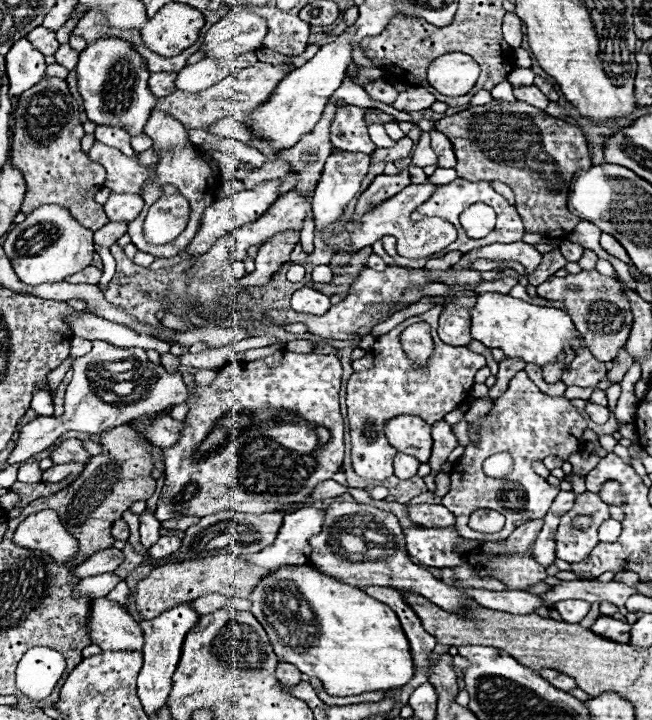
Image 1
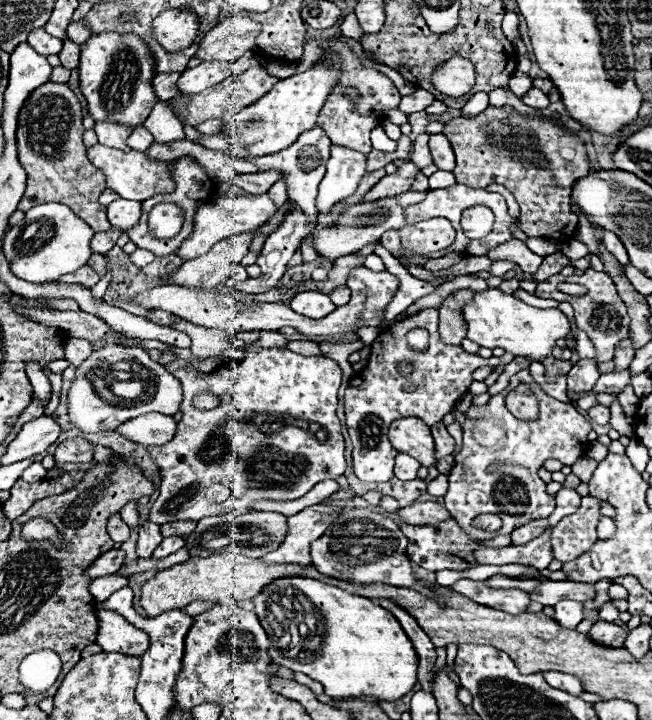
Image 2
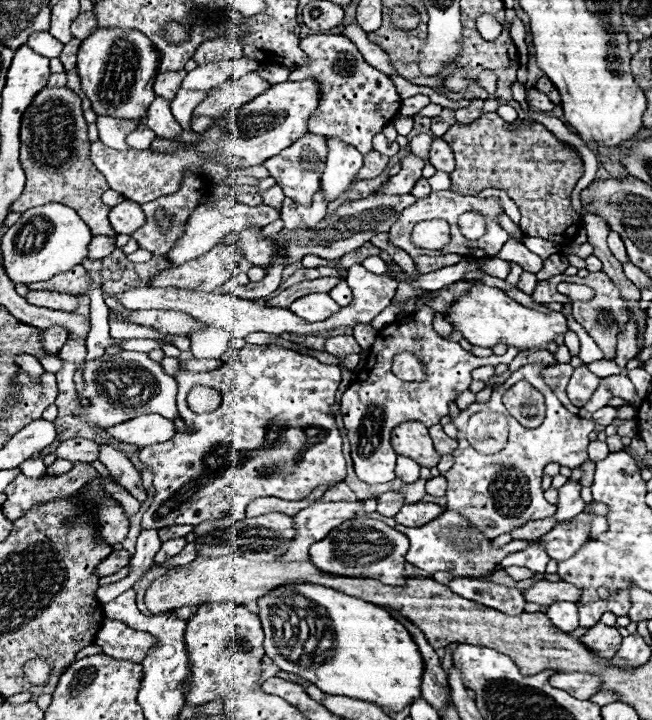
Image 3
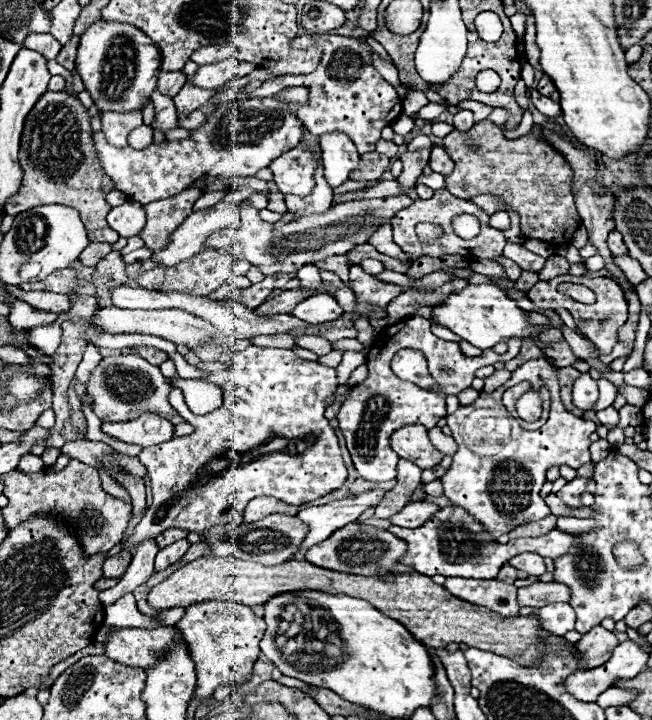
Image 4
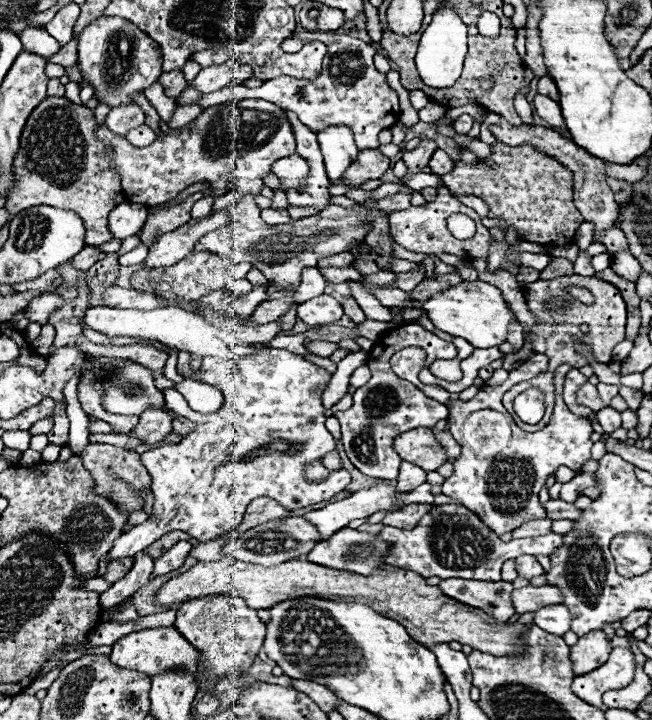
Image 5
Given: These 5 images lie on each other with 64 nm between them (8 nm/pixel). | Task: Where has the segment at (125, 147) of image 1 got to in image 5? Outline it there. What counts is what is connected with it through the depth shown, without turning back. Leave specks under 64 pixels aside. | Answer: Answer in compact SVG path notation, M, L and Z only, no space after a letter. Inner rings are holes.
M126 104L112 108L104 120L104 126L108 126L114 134L124 136L130 128L138 128L138 124L142 122L144 122L144 110L138 104Z

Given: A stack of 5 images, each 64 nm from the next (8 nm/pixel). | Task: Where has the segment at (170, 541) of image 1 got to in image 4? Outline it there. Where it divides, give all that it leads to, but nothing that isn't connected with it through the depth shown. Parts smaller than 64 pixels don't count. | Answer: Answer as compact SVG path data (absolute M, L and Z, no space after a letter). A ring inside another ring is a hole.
M182 538L182 540L176 540L174 544L158 550L158 554L156 554L156 572L162 572L162 570L166 570L168 566L176 564L176 562L186 554L188 548L190 548L188 540Z

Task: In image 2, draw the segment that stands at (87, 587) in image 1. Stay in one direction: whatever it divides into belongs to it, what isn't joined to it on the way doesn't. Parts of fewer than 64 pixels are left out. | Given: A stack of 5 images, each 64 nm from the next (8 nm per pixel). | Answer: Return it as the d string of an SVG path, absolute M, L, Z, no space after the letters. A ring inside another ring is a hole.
M104 576L104 578L98 578L90 584L90 592L92 596L98 600L98 602L104 602L108 600L114 592L118 592L118 588L124 588L128 586L128 578L118 578L118 576Z

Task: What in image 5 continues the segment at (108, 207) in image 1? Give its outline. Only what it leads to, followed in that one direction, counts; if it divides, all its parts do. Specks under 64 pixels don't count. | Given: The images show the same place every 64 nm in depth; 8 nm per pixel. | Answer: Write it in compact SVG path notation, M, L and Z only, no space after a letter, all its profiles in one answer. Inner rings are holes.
M124 202L110 212L108 228L110 228L112 236L117 239L134 236L144 226L146 214L148 214L146 206Z

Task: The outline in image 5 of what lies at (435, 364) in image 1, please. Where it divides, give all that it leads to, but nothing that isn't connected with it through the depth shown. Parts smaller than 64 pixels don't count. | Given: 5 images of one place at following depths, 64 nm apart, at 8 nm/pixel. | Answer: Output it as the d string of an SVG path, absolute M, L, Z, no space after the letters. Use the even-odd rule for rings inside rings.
M408 324L408 326L394 328L394 330L386 332L368 356L368 368L372 370L372 378L354 392L354 404L348 410L334 414L342 426L342 444L344 444L348 458L362 474L372 476L372 478L382 478L382 480L396 480L398 478L398 468L400 468L402 458L392 448L394 436L400 436L402 432L406 432L410 428L420 428L420 426L422 428L434 428L434 424L438 420L448 418L448 408L444 404L440 404L432 398L426 398L418 388L414 388L406 380L392 374L392 368L390 368L392 354L408 346L420 347L426 352L424 370L419 373L420 381L425 384L438 385L450 393L459 393L464 388L472 386L476 372L482 366L486 366L498 358L504 358L504 354L498 348L474 350L466 360L460 362L461 371L464 372L462 380L453 383L439 381L428 369L433 360L456 358L456 346L452 342L438 338L436 334L420 328L418 324Z

